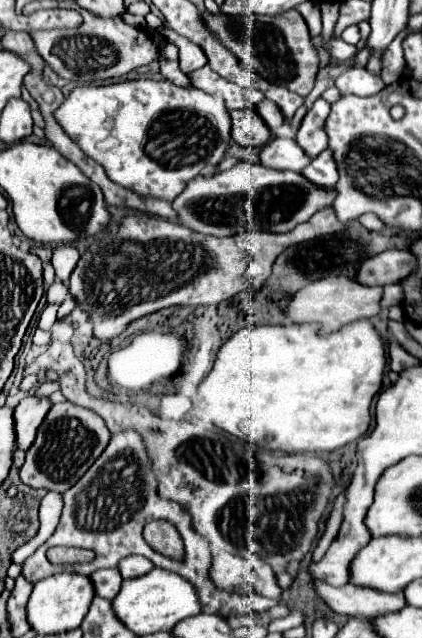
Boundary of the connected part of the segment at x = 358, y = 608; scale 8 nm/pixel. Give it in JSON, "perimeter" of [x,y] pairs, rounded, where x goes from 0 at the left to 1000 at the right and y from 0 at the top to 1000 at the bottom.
{"perimeter":[[[742,912],[756,934],[775,944],[789,959],[822,962],[822,966],[860,966],[879,969],[908,959],[950,956],[960,950],[955,928],[941,931],[908,931],[874,922],[851,922],[827,915],[827,922],[789,922],[765,912]]]}

